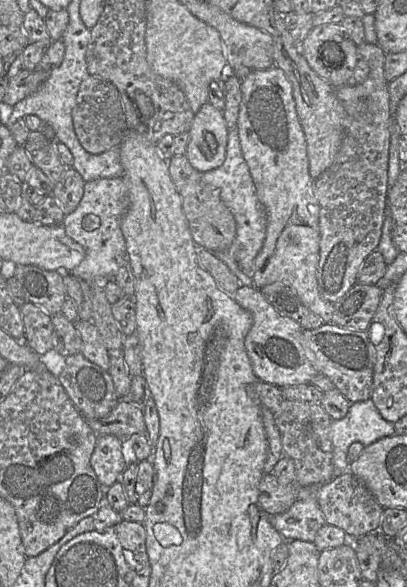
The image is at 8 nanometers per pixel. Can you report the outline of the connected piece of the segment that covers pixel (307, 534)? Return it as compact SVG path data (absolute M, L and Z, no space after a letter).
M303 486L298 499L284 513L270 515L269 521L286 541L302 540L313 542L317 531L326 523L317 501L318 486Z

